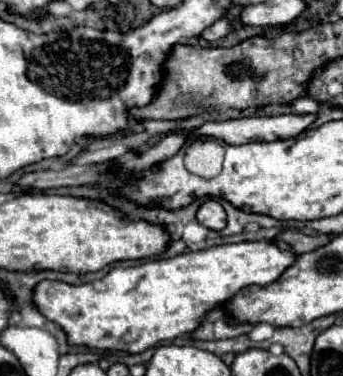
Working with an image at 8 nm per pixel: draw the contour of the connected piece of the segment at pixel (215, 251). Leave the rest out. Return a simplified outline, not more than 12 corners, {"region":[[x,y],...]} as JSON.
{"region":[[285,242],[113,268],[103,290],[43,280],[69,346],[139,354],[275,282]]}

